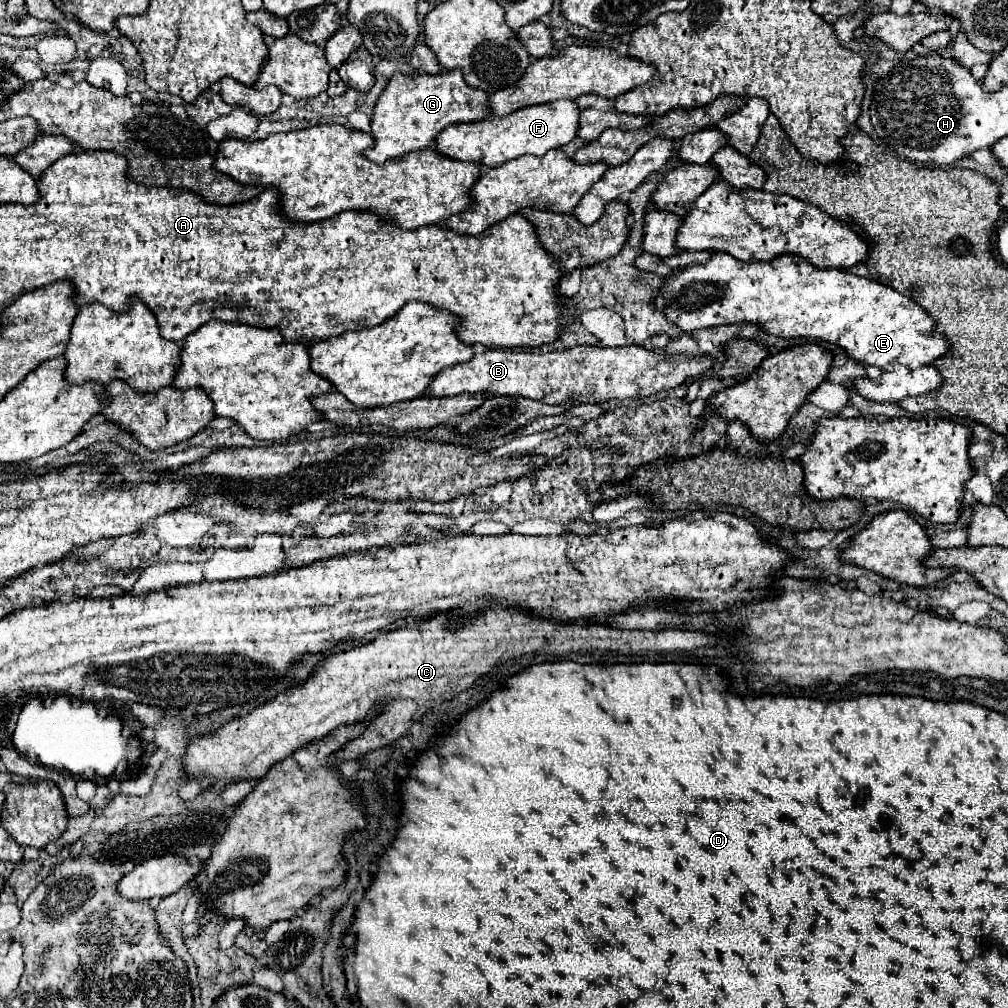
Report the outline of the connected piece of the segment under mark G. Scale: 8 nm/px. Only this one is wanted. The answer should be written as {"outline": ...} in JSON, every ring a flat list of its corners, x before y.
{"outline":[[442,71,438,75,406,75,396,73,390,77,386,91,380,95,374,115,372,115,372,135,376,137,376,145,364,153,370,161,382,165,388,159,402,157,410,151,420,151,430,147,442,129,452,123,470,123,482,121,492,115,488,107,488,93,466,85,462,71]]}

